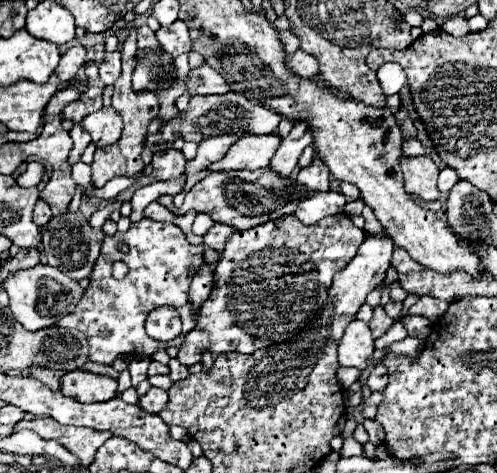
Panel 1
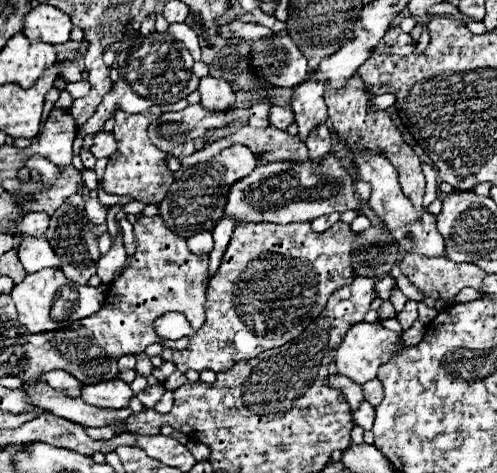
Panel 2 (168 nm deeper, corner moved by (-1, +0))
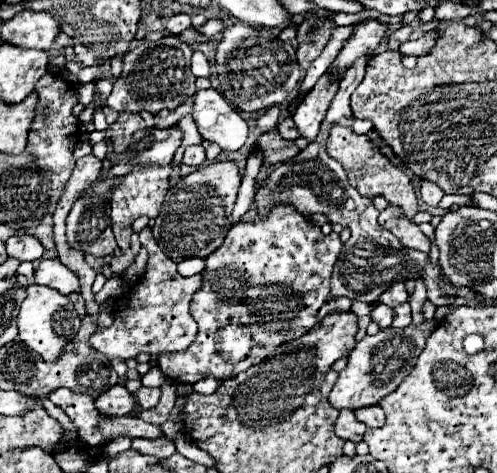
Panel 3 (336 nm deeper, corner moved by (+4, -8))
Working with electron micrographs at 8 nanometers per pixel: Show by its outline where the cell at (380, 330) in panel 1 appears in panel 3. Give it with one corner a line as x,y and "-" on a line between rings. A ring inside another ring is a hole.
376,302
370,318
372,318
372,322
376,322
380,328
390,328
390,324
392,324
392,308
386,306
386,304

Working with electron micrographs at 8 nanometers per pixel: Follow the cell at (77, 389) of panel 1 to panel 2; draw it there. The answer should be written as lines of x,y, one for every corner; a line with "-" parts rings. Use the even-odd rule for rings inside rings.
107,380
97,384
85,384
81,386
81,398
97,408
125,408
131,400
133,392
129,384
123,380

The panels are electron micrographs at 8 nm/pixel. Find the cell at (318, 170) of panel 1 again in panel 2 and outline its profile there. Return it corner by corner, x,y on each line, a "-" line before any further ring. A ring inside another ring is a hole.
321,124
311,136
307,138
307,148
309,148
309,160
311,162
321,162
329,152
331,152
331,132
325,124

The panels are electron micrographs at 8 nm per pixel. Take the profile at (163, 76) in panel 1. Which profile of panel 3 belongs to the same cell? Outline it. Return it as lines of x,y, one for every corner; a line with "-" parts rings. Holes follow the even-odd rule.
166,36
156,44
144,44
142,42
136,50
132,50
124,58
122,76
114,82
114,90
108,96
106,104
116,112
142,112
142,110
148,110
148,112
156,114
156,112
160,112
164,108
168,108
168,110
178,108
186,98
196,94
196,86
194,86
196,78
190,72
190,58
192,58
192,48
186,42
182,42
180,38
176,38
176,36

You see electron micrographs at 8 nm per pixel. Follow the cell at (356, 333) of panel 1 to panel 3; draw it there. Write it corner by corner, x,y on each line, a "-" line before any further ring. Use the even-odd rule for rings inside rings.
424,320
422,324
410,324
402,330
386,328
374,336
364,336
350,352
348,366
340,372
336,384
332,386
328,394
328,402
338,410
342,408
358,410
358,408
380,404
382,396
388,396
390,392
394,392
398,384
402,384
402,380
412,372
436,324
438,324
436,320

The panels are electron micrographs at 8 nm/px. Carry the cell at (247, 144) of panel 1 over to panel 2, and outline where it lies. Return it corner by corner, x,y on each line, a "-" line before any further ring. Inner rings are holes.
233,144
213,156
209,164
195,164
183,170
181,176
173,180
171,192
167,192
167,196
159,204
159,216
175,234
183,238
189,238
193,232
213,230
215,224
223,218
223,200
227,196
227,188
235,180
251,174
251,170
257,166
257,160
257,154
253,154
247,146

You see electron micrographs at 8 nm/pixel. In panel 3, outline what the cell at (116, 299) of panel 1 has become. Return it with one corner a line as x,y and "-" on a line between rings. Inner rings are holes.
144,228
140,232
140,242
150,254
146,274
140,286
136,286
128,296
120,300
120,308
116,310
114,324
110,328
98,328
96,334
92,334
90,338
92,346
98,352
102,352
106,358
120,356
128,360
140,352
148,352
148,354
180,352
186,350
196,336
196,322
190,316
188,306
192,296
202,286
202,276
200,274
192,278
178,276
176,264
158,248
150,228

